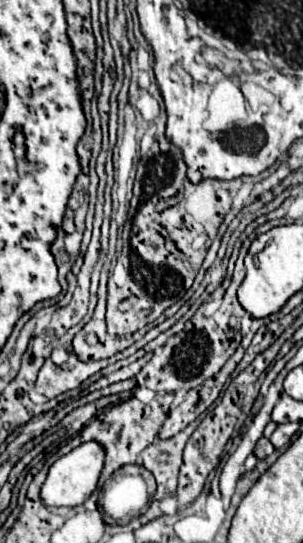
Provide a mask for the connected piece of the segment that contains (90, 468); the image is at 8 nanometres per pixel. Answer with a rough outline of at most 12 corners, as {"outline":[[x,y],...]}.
{"outline":[[86,442],[50,466],[46,506],[78,506],[98,486],[106,450]]}

